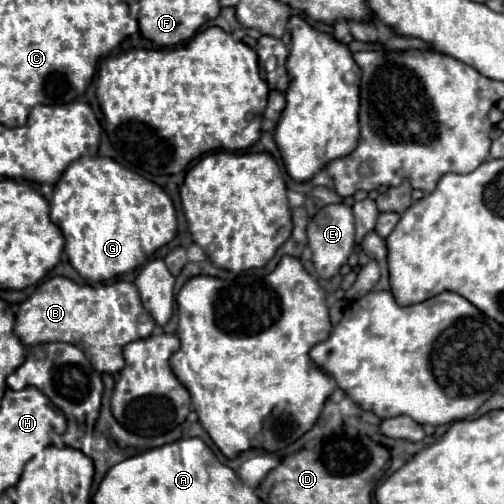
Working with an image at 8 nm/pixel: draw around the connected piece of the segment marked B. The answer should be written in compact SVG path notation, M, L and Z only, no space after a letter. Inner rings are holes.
M65 276L43 280L37 290L19 304L15 334L25 344L67 342L77 346L97 372L119 372L125 366L123 346L153 332L155 322L143 308L133 282L77 284Z

